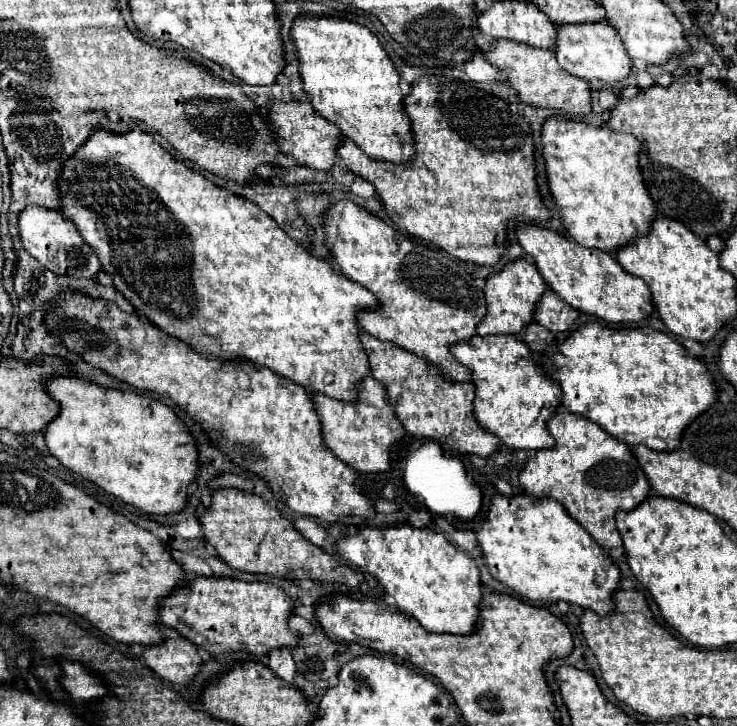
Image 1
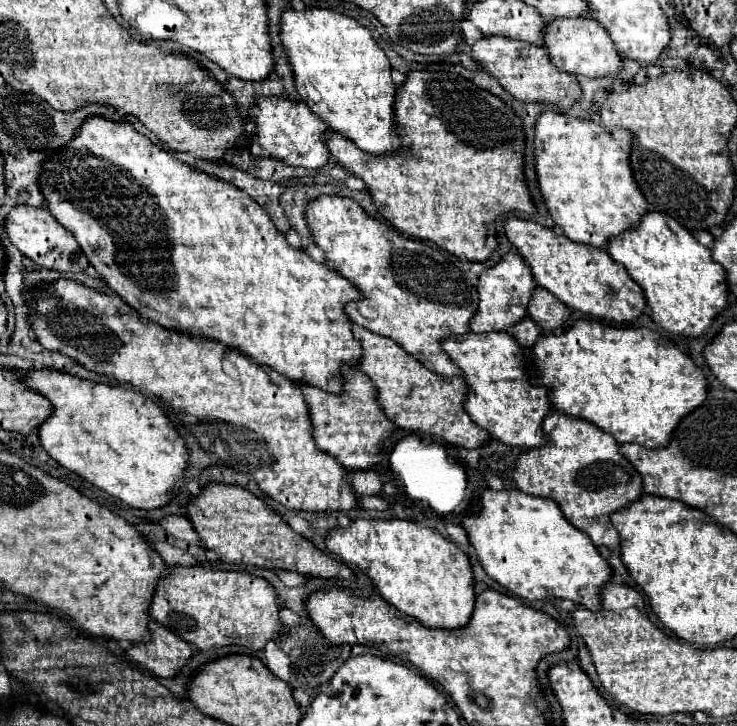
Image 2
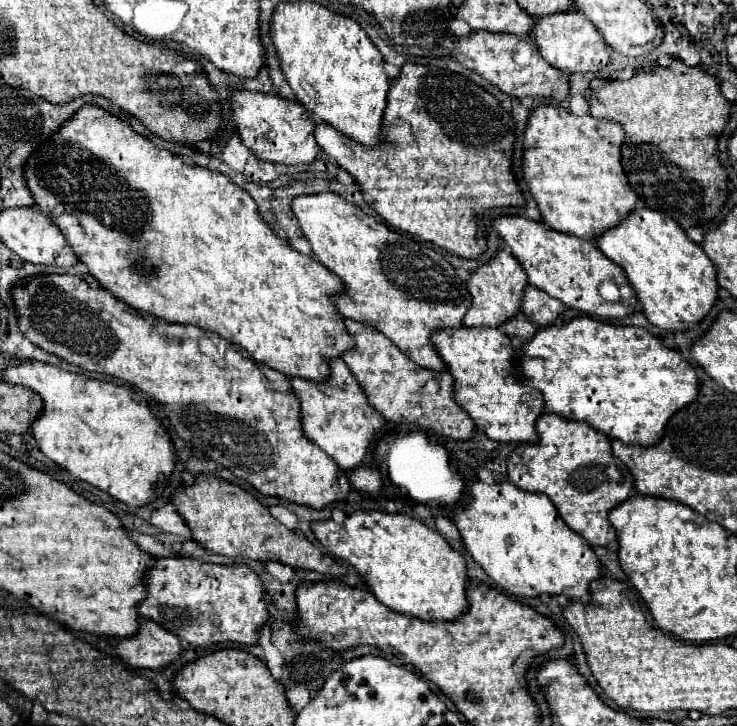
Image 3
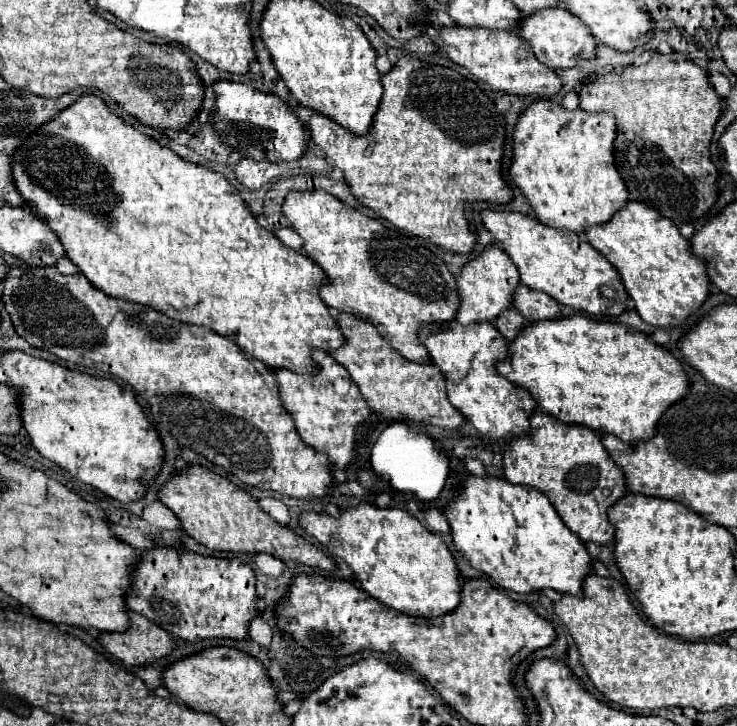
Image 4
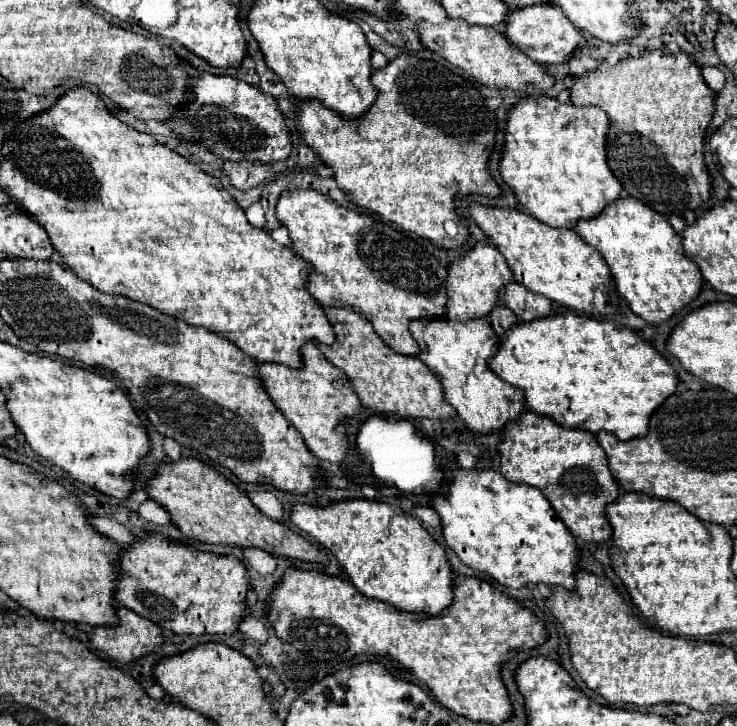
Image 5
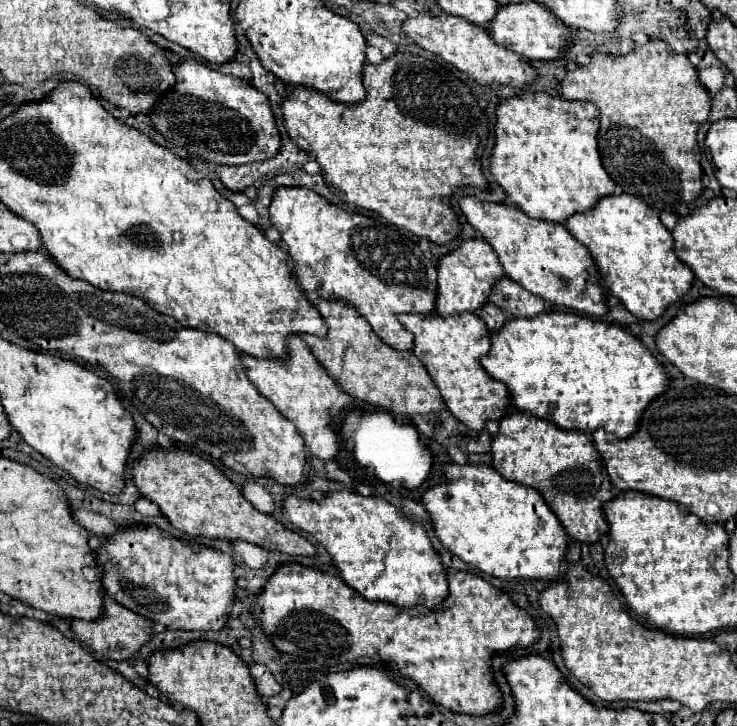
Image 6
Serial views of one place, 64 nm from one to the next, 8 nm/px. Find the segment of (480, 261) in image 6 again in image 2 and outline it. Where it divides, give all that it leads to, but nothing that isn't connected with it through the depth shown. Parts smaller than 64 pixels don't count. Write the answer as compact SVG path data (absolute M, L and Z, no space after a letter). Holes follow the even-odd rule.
M508 252L496 266L484 270L484 274L478 278L478 312L470 320L472 332L500 332L514 326L522 316L526 316L526 306L532 296L532 290L536 288L536 282L530 274L530 268L526 262L516 254Z

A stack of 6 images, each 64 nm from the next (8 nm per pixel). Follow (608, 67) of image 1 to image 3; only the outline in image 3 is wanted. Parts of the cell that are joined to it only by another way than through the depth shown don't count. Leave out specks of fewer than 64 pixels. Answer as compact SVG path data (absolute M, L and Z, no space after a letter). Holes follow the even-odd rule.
M576 10L556 12L556 14L546 14L542 18L536 18L530 30L530 38L536 42L540 56L550 66L564 70L564 72L596 72L610 62L606 42L596 32L592 22L586 20Z

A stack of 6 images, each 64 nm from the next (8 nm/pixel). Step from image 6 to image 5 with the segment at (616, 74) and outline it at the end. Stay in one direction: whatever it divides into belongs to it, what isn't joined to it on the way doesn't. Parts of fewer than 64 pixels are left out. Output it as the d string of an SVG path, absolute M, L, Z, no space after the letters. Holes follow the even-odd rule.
M656 48L656 50L644 50L640 54L640 58L624 58L622 62L610 66L606 62L600 62L596 70L592 70L590 74L584 74L584 76L572 76L572 88L568 90L570 92L570 100L572 104L580 104L580 106L598 106L602 108L608 118L610 118L610 124L608 124L608 132L606 132L606 156L608 156L608 168L612 170L612 174L616 176L618 182L622 182L622 188L628 196L648 204L650 208L658 210L660 214L676 214L676 216L682 216L686 210L696 210L702 202L708 200L710 196L710 176L708 176L708 170L706 170L706 164L704 164L704 148L702 148L702 142L704 142L704 132L708 128L708 122L712 118L712 112L714 112L714 92L706 86L702 74L700 74L700 68L696 66L696 62L678 52L678 54L670 54L668 48Z

